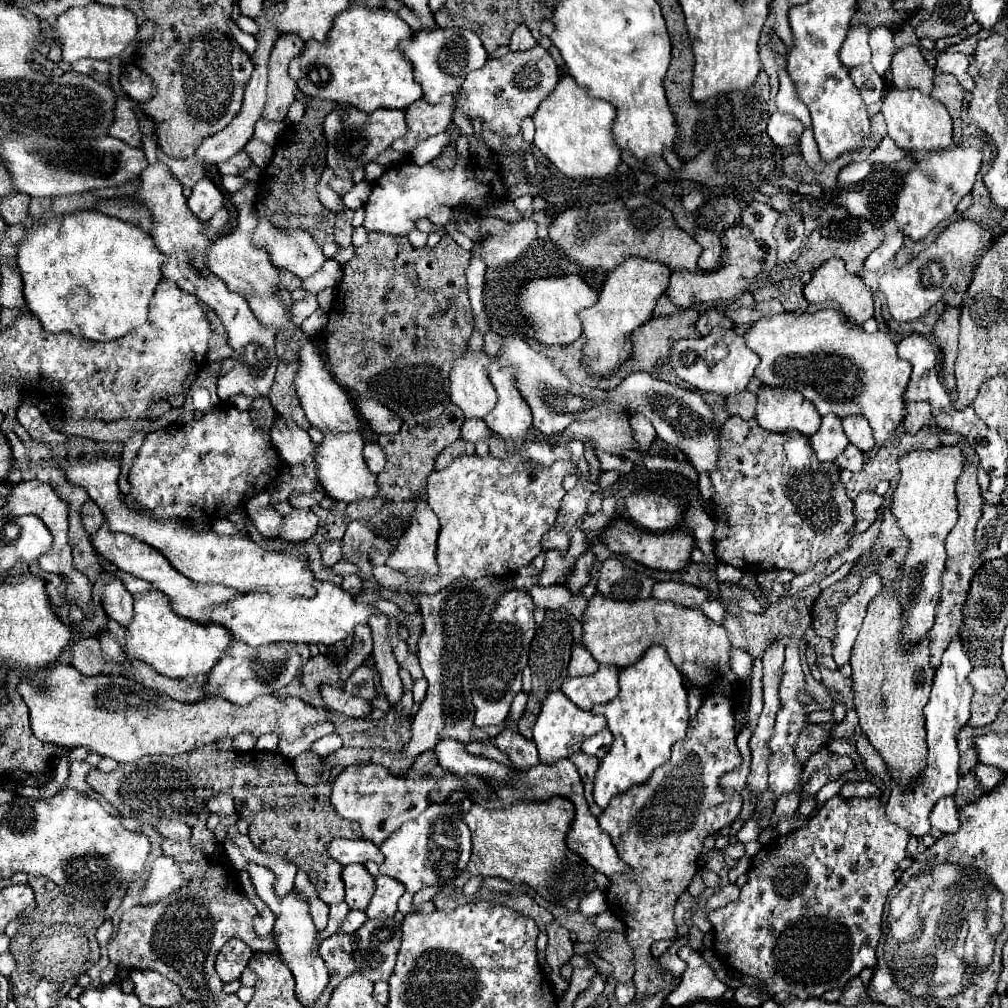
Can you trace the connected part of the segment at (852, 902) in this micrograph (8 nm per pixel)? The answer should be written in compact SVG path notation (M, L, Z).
M841 795L831 797L817 815L803 827L789 835L775 835L767 845L759 849L759 853L753 857L749 867L749 881L741 887L741 895L737 903L729 903L729 907L721 907L721 911L713 911L711 923L713 923L713 953L723 963L725 969L735 969L745 977L753 977L759 981L761 989L769 995L769 999L783 1001L787 995L793 995L797 999L811 999L821 997L825 991L831 989L843 989L853 977L857 977L863 969L877 967L875 959L875 947L881 936L881 919L883 908L889 891L895 887L895 871L899 867L899 861L905 859L905 847L909 841L909 831L893 825L885 815L885 803L881 801L881 795L871 795L867 799L843 799Z

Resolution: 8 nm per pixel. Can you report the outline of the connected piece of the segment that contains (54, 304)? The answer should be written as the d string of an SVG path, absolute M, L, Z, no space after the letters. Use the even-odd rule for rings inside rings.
M99 211L55 215L47 223L35 223L17 245L17 263L23 275L23 293L31 313L47 333L75 333L91 341L113 341L147 321L147 305L161 279L165 255L155 247L149 233Z

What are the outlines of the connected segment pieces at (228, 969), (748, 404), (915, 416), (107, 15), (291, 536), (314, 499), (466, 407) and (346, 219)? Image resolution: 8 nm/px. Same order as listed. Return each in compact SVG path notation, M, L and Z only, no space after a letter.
M233 939L233 941L225 943L225 947L219 951L217 961L215 961L215 969L221 977L221 981L229 983L229 981L239 979L243 969L247 967L247 961L251 955L253 955L251 947L245 945L241 939Z
M741 391L737 395L727 397L727 411L729 411L729 415L739 415L741 419L753 419L755 403L757 403L757 395L753 395L749 391Z
M907 403L907 417L903 421L907 433L917 433L931 421L931 405L929 403Z
M89 3L85 7L73 7L51 25L51 39L61 45L63 61L75 63L83 57L89 59L111 59L119 57L129 45L135 43L137 21L135 15L125 7L105 7Z
M293 509L293 513L283 517L279 539L287 541L307 541L317 531L317 515L311 509Z
M319 489L319 491L313 491L313 493L299 493L295 495L295 499L291 501L293 507L313 507L317 505L321 499L325 497L325 493Z
M483 349L461 351L453 363L451 381L451 401L461 407L465 417L483 419L497 401L495 387L489 381L487 367L491 365L491 355Z
M349 209L337 213L337 219L335 219L335 243L339 247L349 247L351 245L351 233L353 233L351 219L353 219L353 211L349 211Z

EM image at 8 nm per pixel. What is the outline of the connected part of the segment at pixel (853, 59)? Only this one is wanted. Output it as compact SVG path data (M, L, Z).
M853 25L847 31L847 39L843 41L843 47L839 51L839 59L845 67L857 67L863 63L869 63L871 49L867 45L869 29L865 25Z

